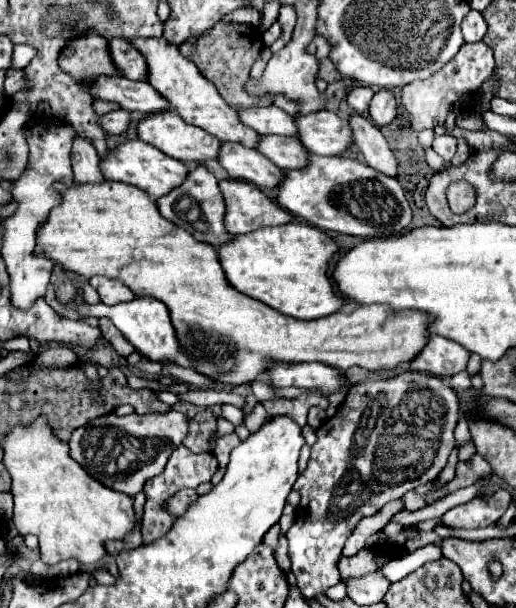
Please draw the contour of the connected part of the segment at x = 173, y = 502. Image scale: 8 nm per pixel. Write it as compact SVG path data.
M179 490L173 498L169 498L169 500L165 502L165 508L167 508L173 516L181 516L181 514L185 514L187 506L189 506L193 500L197 500L197 492L195 492L195 490Z

